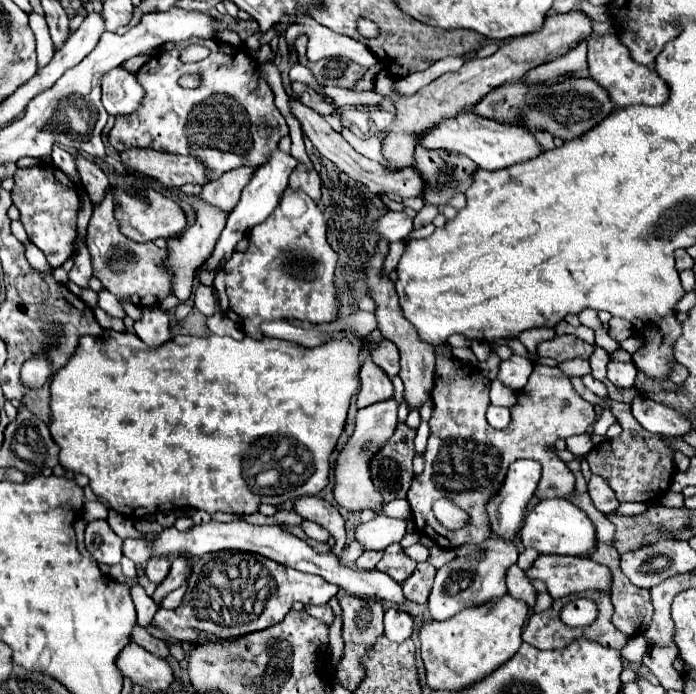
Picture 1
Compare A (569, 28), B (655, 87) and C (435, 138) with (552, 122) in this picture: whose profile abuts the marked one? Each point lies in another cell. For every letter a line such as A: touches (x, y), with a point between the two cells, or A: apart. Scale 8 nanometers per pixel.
A: touches (492, 89)
B: touches (603, 89)
C: touches (501, 123)

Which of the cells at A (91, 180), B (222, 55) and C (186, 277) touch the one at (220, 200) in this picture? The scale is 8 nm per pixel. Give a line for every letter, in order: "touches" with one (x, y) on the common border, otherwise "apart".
A: apart
B: touches (231, 169)
C: touches (213, 204)

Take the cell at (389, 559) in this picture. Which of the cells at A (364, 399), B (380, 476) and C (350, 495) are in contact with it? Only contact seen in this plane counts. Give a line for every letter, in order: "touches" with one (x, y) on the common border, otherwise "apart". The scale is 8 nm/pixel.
A: apart
B: apart
C: apart

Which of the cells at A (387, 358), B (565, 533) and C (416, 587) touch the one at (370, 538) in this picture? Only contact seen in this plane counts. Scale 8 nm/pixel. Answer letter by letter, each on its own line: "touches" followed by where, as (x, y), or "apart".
A: apart
B: apart
C: apart

